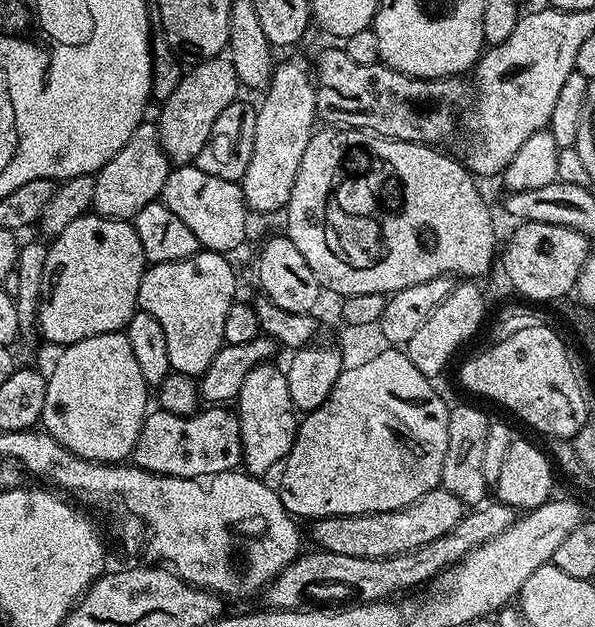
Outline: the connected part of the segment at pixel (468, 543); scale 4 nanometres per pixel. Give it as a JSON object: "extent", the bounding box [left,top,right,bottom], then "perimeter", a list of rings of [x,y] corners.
{"extent":[266,500,517,609],"perimeter":[[[493,500],[479,507],[472,507],[465,512],[464,517],[446,535],[434,539],[434,543],[426,543],[414,551],[406,551],[402,555],[394,555],[386,559],[357,559],[355,555],[334,555],[327,551],[305,552],[289,563],[277,575],[276,580],[266,590],[267,604],[274,609],[294,609],[301,604],[304,592],[311,585],[349,585],[352,589],[365,589],[367,600],[383,601],[393,598],[403,589],[412,589],[415,585],[423,586],[443,569],[456,564],[482,543],[490,543],[494,535],[502,535],[506,527],[516,522],[517,510],[511,509],[506,503]]]}

